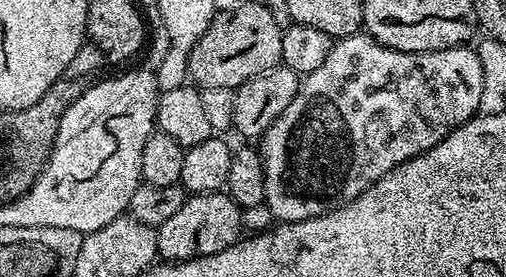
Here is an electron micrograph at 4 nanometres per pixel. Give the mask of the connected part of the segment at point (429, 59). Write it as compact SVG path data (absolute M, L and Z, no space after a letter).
M365 33L339 38L334 48L328 53L324 65L320 65L320 69L312 69L312 73L305 75L299 82L296 97L292 97L292 105L288 105L288 109L284 109L284 113L280 113L278 120L260 136L260 154L266 189L265 210L270 210L278 223L299 223L317 215L327 214L339 205L352 202L356 197L360 197L360 193L367 191L373 183L380 181L380 177L396 169L396 165L432 149L432 145L438 145L440 141L444 141L444 137L448 137L452 129L464 125L479 114L483 90L484 68L473 46L449 47L439 51L397 51L391 47L385 47L382 43L377 43L371 35Z

